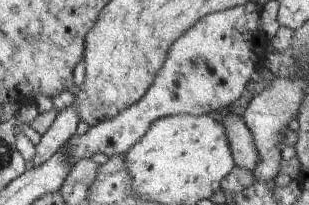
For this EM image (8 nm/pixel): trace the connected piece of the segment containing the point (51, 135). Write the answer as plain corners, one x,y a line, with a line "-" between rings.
73,105
59,111
52,126
36,146
34,157
31,161
26,161
27,170
31,170
33,167
49,160
73,135
80,133
79,122
78,112

